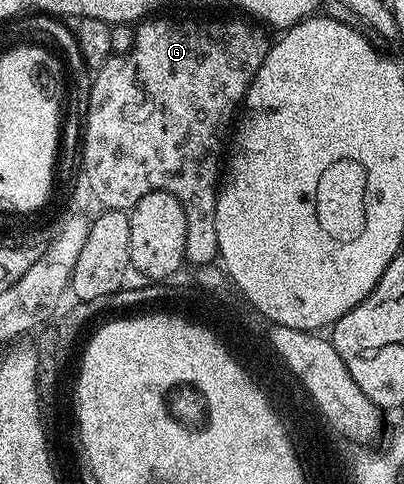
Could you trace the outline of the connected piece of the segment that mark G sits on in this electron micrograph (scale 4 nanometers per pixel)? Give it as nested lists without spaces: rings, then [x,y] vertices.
[[[148,18],[143,22],[135,25],[135,40],[133,42],[132,49],[128,53],[118,53],[112,55],[105,64],[100,68],[95,69],[94,75],[90,80],[90,87],[88,92],[88,121],[84,124],[84,152],[82,151],[82,159],[88,164],[88,181],[86,182],[86,188],[89,188],[96,196],[129,196],[129,198],[135,198],[137,196],[145,196],[151,192],[169,192],[174,194],[178,198],[178,202],[182,202],[182,210],[186,210],[186,254],[184,255],[185,261],[192,266],[203,266],[213,263],[220,255],[220,247],[218,246],[218,222],[216,221],[216,198],[218,195],[218,189],[222,183],[222,152],[220,156],[220,143],[224,140],[224,135],[229,132],[234,124],[234,117],[237,115],[238,109],[243,105],[244,96],[248,92],[248,87],[251,86],[252,80],[258,74],[258,70],[262,66],[262,62],[266,58],[268,49],[270,47],[270,39],[263,32],[263,27],[257,26],[255,23],[247,24],[244,20],[156,20],[160,18]]]

